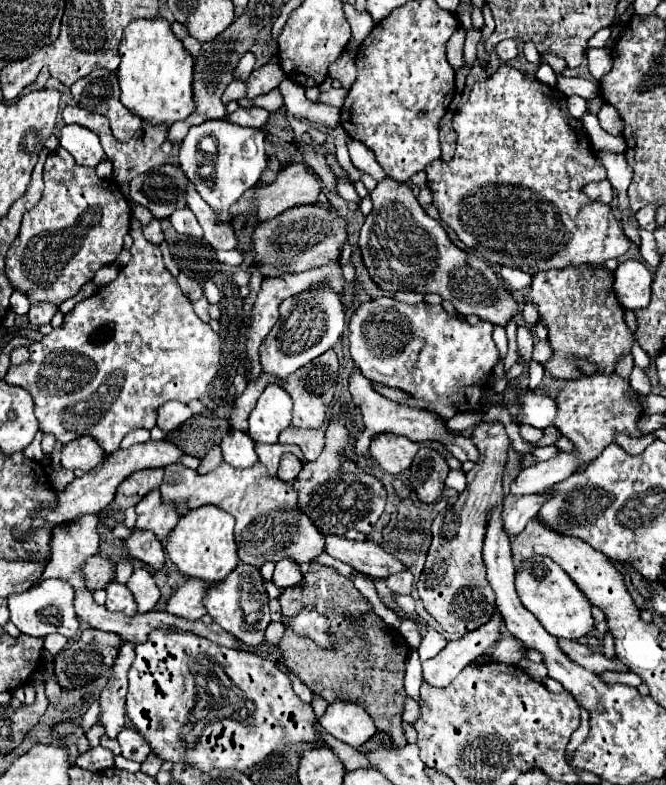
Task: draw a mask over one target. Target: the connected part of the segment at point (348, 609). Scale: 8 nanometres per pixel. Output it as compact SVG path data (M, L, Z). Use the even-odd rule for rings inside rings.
M311 565L311 569L303 575L303 589L287 589L281 595L283 615L295 615L301 605L311 605L319 613L331 619L331 633L337 637L335 649L299 649L299 641L295 641L293 631L285 631L279 649L285 661L285 667L301 677L309 685L309 689L329 703L335 699L359 701L363 709L371 715L379 731L385 731L393 737L397 747L403 747L405 735L401 729L401 713L403 701L407 697L403 689L405 661L409 655L409 645L401 637L399 631L385 625L381 617L375 615L371 603L355 589L351 579L343 577L331 567ZM337 659L337 663L331 663Z

